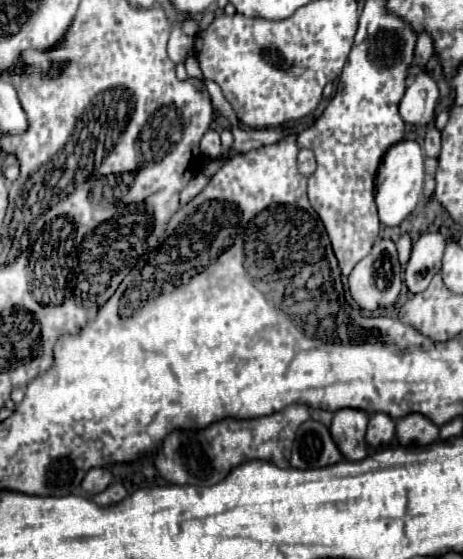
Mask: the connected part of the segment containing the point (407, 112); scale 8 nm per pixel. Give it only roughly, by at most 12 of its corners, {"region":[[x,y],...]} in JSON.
{"region":[[427,73],[407,87],[399,113],[425,127],[435,117],[439,87]]}

